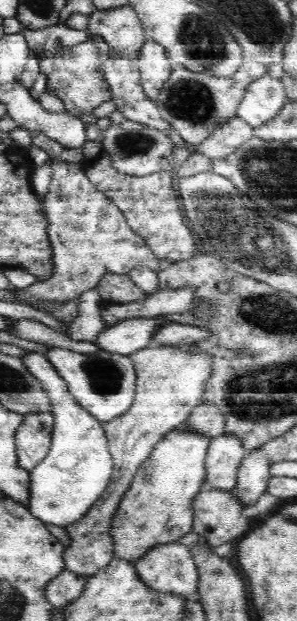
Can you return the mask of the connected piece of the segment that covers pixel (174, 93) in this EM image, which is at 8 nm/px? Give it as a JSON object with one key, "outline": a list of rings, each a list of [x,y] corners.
{"outline":[[[244,60],[240,68],[237,68],[233,76],[217,77],[205,72],[193,72],[181,64],[171,62],[171,73],[159,96],[155,100],[163,120],[171,124],[190,144],[198,145],[204,141],[217,125],[235,117],[243,94],[251,82],[255,82],[259,76],[269,71],[261,61]]]}

